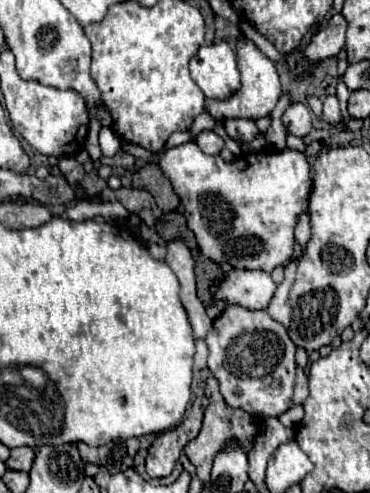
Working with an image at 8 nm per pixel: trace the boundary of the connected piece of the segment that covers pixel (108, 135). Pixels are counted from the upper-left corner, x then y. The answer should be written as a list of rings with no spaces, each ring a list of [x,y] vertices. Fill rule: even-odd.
[[[112,129],[100,131],[100,149],[102,149],[102,155],[106,157],[114,157],[114,153],[120,149],[120,139]]]

